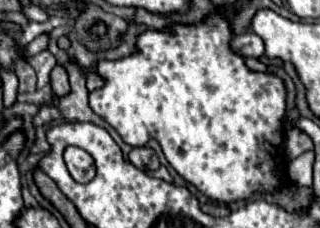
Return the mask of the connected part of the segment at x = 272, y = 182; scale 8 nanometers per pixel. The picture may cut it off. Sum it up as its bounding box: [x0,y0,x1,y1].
[89,16,285,202]

